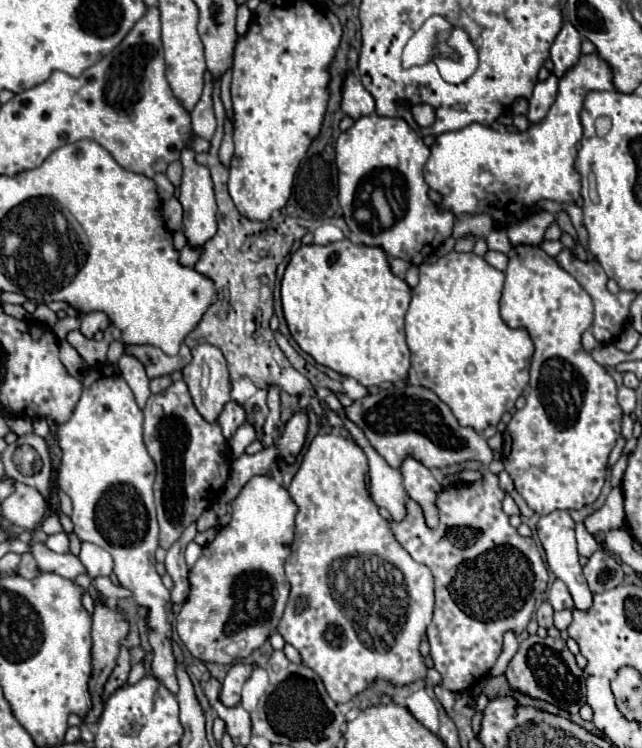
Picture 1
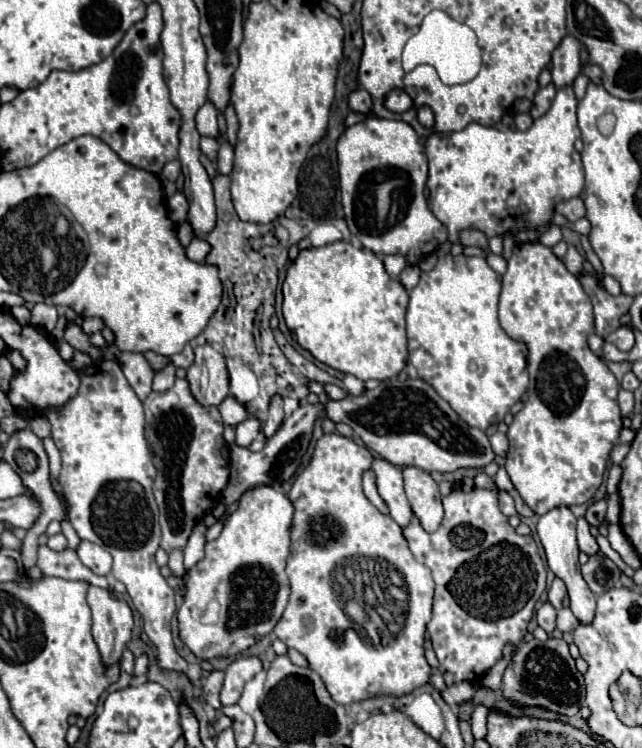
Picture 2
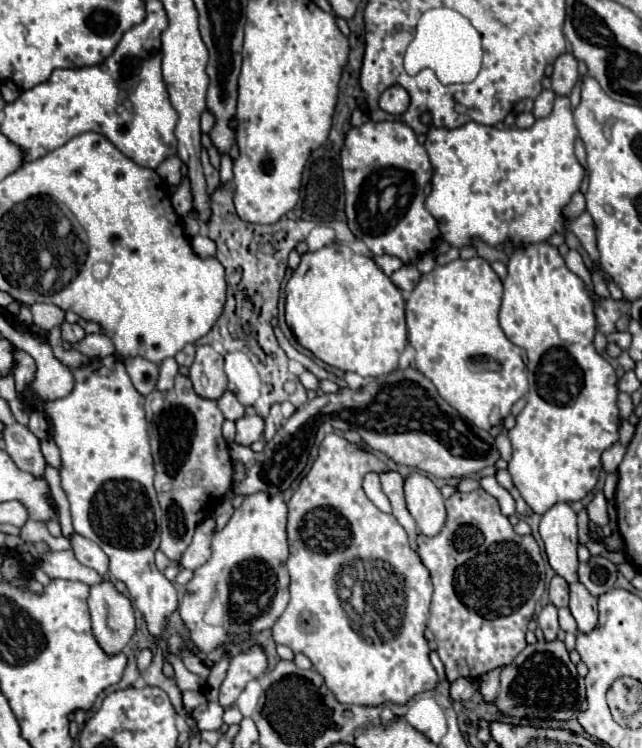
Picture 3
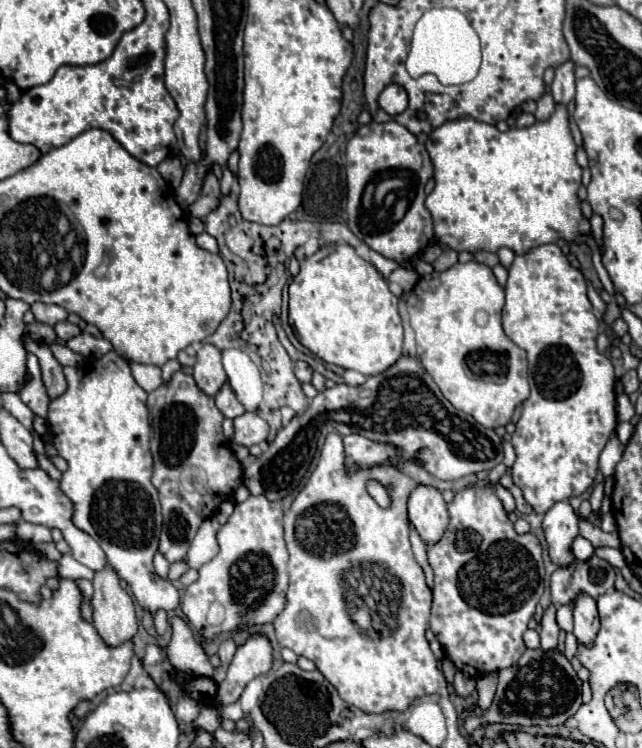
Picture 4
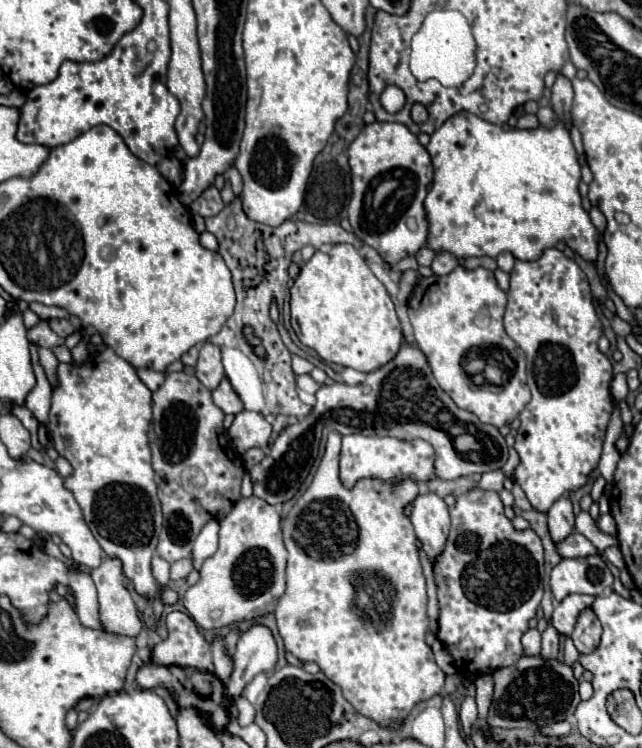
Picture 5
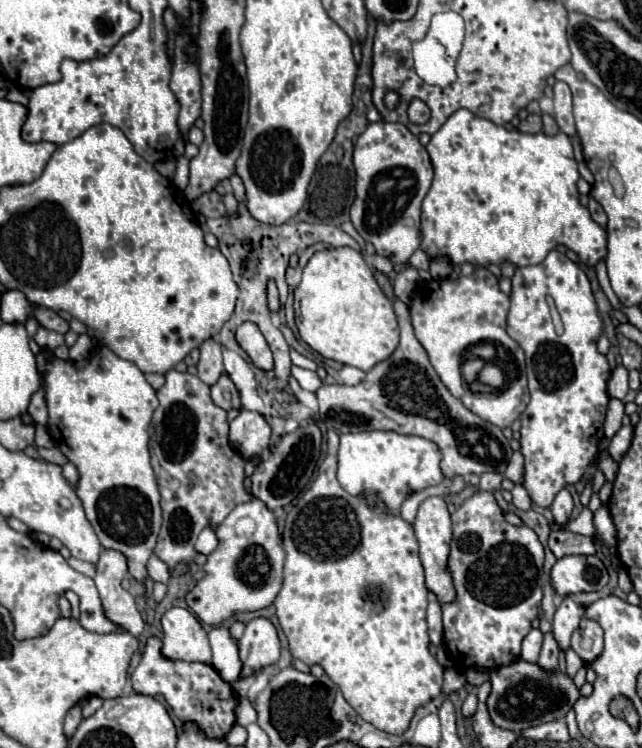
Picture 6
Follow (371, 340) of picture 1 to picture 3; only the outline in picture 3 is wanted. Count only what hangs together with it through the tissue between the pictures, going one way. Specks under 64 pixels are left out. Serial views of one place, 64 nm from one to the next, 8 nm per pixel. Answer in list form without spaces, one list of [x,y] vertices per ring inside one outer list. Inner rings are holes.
[[[328,244],[324,248],[320,248],[318,252],[306,252],[300,260],[300,266],[292,272],[288,284],[286,284],[286,322],[290,326],[290,330],[294,332],[296,340],[306,348],[310,350],[316,358],[320,358],[322,362],[330,364],[330,366],[336,366],[344,372],[356,372],[360,376],[372,376],[372,378],[378,378],[378,376],[384,376],[384,374],[390,374],[392,370],[398,368],[398,358],[400,354],[404,352],[404,346],[406,346],[406,322],[404,322],[404,298],[400,294],[400,290],[392,284],[392,280],[376,266],[376,262],[368,256],[358,256],[352,252],[352,248],[348,246],[338,246],[338,244]]]

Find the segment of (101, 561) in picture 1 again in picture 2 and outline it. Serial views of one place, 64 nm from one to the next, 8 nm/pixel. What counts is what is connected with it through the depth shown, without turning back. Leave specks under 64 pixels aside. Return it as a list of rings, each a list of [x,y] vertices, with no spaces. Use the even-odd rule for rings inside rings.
[[[80,540],[76,552],[78,552],[78,558],[82,560],[82,564],[86,564],[92,572],[96,572],[100,576],[110,574],[112,556],[104,548],[100,548],[98,544],[92,544],[88,540]]]

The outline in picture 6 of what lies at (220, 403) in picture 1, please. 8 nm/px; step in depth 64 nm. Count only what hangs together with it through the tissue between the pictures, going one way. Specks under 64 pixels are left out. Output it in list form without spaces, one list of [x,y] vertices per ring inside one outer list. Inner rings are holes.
[[[208,338],[202,346],[200,346],[200,362],[198,362],[198,376],[202,382],[206,382],[208,386],[216,384],[216,380],[220,378],[220,374],[224,372],[224,364],[222,364],[222,346]]]

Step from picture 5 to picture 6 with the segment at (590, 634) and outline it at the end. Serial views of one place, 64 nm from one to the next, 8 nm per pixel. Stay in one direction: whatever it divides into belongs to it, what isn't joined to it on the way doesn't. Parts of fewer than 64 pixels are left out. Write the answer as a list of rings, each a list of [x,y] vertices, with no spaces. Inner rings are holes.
[[[582,618],[578,630],[572,634],[572,650],[586,664],[600,658],[600,652],[604,650],[604,638],[602,638],[602,628],[598,626],[598,622]]]

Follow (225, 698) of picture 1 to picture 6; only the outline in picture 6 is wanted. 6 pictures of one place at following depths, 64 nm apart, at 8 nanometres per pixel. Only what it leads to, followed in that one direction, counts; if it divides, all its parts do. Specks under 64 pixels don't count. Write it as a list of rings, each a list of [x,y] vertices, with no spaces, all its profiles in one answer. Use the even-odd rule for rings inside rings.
[[[264,616],[252,618],[246,624],[246,630],[238,640],[238,644],[240,644],[240,658],[244,662],[244,670],[242,670],[244,676],[252,674],[258,668],[272,666],[280,658],[278,630]]]

